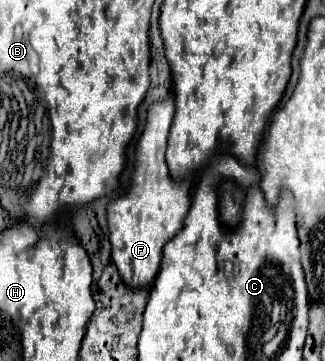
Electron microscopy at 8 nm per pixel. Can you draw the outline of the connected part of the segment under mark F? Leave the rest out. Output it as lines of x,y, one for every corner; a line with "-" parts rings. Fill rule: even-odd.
172,95
156,101
148,111
146,129
136,147
136,169
132,173
132,187
126,195
110,203
108,229
112,243
112,261
130,289
150,287
158,275
164,245
184,225
184,215
190,209
190,179
172,181
166,167
166,141
174,117

